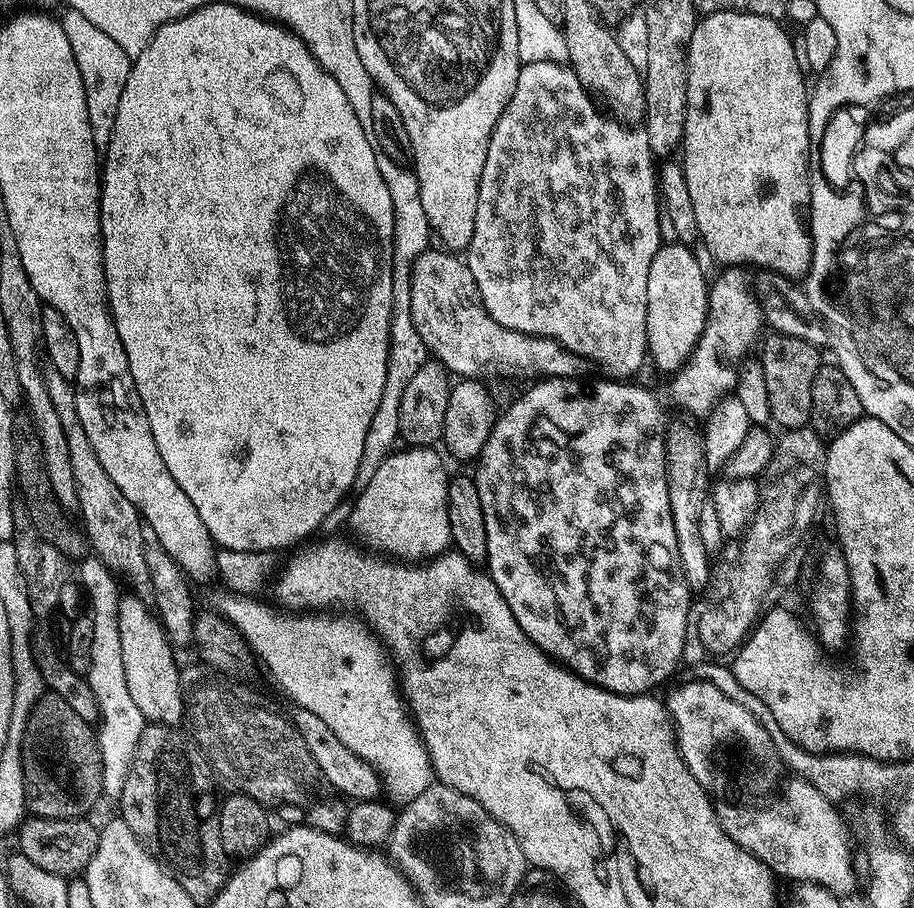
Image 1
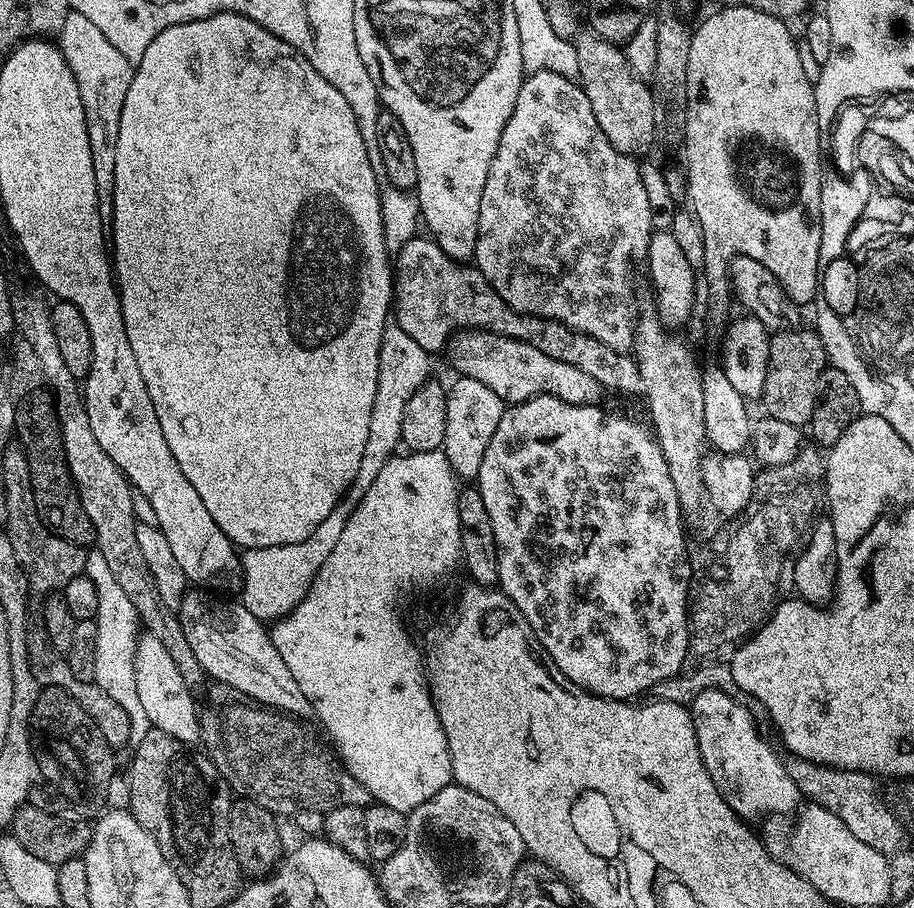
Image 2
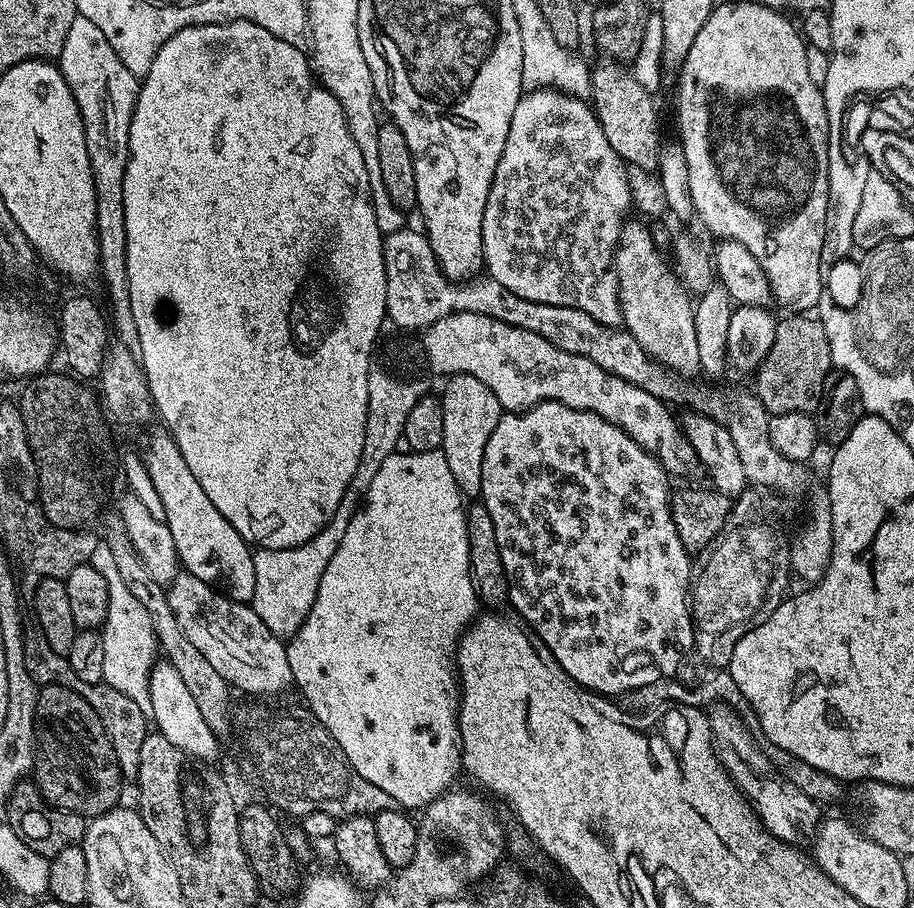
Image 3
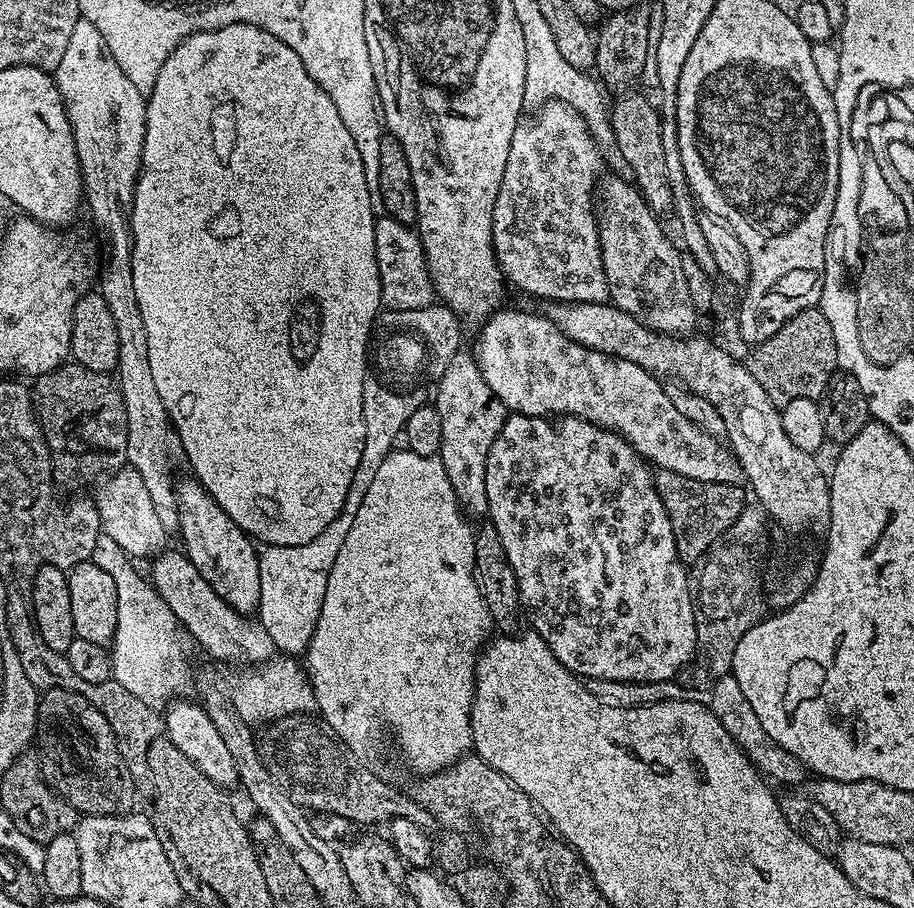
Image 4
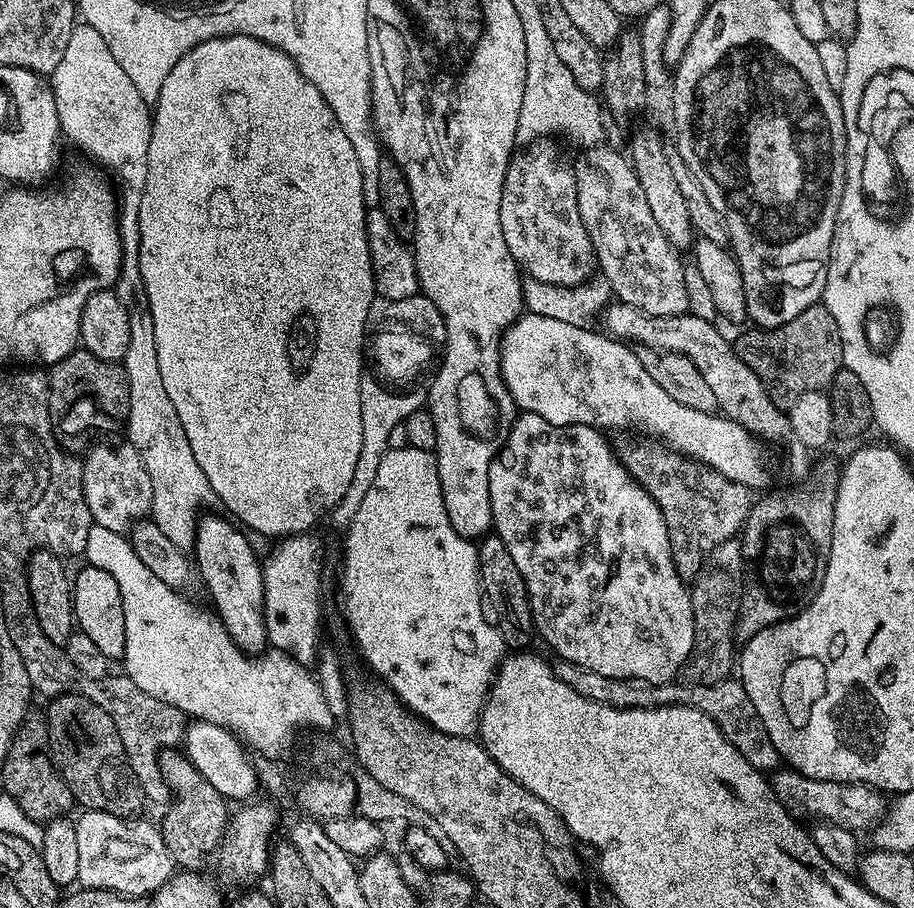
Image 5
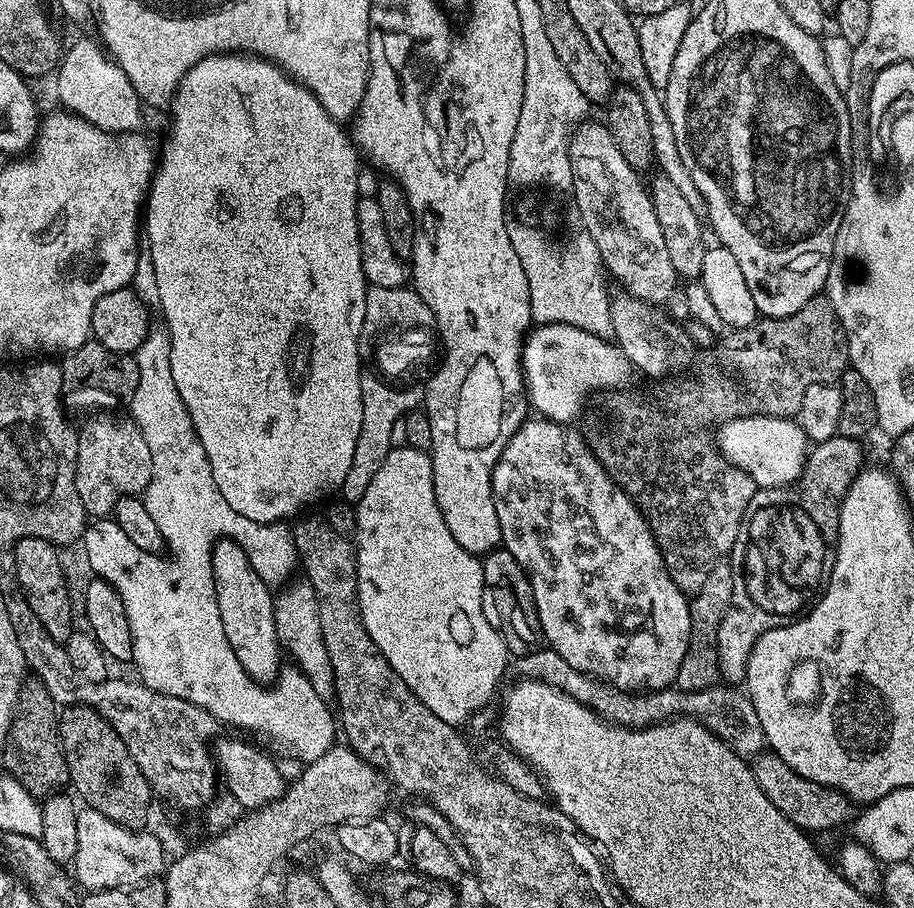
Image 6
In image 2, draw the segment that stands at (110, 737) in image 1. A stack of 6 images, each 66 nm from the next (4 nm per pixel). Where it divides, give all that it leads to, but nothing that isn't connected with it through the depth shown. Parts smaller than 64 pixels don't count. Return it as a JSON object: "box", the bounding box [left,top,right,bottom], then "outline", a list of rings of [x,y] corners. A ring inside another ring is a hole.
{"box":[84,552,144,718],"outline":[[[88,552],[84,575],[88,576],[98,592],[98,608],[94,617],[98,630],[98,638],[94,642],[94,683],[103,692],[110,694],[110,698],[114,698],[114,702],[118,702],[118,706],[126,710],[129,718],[143,717],[144,711],[138,702],[134,686],[134,654],[138,633],[142,628],[134,602],[126,598],[126,593],[122,586],[118,586],[114,574],[110,574],[110,566],[106,566],[106,558],[102,558],[100,552]]]}

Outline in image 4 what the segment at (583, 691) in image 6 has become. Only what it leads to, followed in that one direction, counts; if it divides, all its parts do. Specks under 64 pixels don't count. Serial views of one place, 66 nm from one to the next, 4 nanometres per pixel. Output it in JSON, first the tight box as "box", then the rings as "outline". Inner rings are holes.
{"box":[587,675,810,784],"outline":[[[732,675],[718,676],[711,681],[712,689],[709,692],[696,693],[692,688],[683,688],[676,684],[675,679],[655,680],[646,682],[645,680],[588,680],[587,686],[590,694],[598,698],[600,704],[605,704],[611,708],[645,708],[654,706],[658,702],[667,700],[694,700],[696,699],[702,706],[706,706],[726,726],[730,738],[740,747],[744,757],[756,767],[761,777],[769,781],[777,780],[780,784],[800,784],[809,779],[810,773],[790,750],[782,750],[770,734],[766,734],[766,729],[762,727],[762,722],[758,722],[758,714],[754,714],[754,709],[750,702],[746,702],[746,694],[742,694],[742,686]],[[769,776],[769,777],[768,777]],[[772,779],[772,780],[771,780]]]}

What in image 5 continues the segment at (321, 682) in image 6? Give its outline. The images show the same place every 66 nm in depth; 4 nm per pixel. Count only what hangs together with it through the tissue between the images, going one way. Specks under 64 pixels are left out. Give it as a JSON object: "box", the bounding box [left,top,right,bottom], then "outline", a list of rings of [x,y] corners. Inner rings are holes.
{"box":[263,536,324,667],"outline":[[[289,536],[279,541],[280,546],[273,552],[272,557],[263,563],[264,570],[264,625],[266,626],[266,634],[268,635],[269,645],[273,649],[288,653],[289,656],[298,660],[306,667],[311,667],[318,658],[320,650],[317,647],[320,644],[320,571],[323,570],[324,552],[320,548],[316,548],[316,544],[312,538],[301,538],[300,536]]]}

